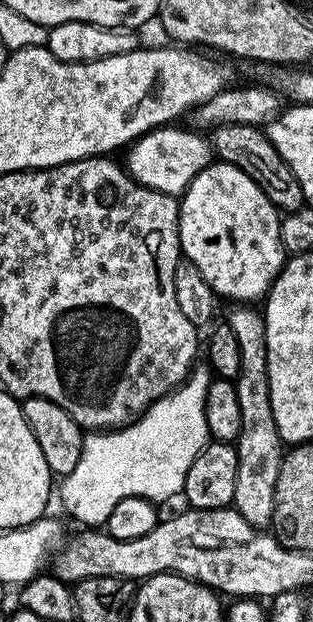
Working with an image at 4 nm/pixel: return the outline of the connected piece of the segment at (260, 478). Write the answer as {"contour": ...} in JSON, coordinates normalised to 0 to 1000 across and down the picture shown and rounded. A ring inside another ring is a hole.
{"contour":[[[815,492],[732,494],[741,495],[728,500],[722,518],[760,548],[760,568],[773,574],[760,606],[748,613],[760,632],[760,658],[773,658],[773,690],[748,709],[760,728],[760,773],[748,780],[741,815],[799,846],[856,850],[869,844],[888,760],[914,730],[914,719],[895,709],[888,683],[875,683],[875,658],[863,658],[850,523],[840,505]]]}

